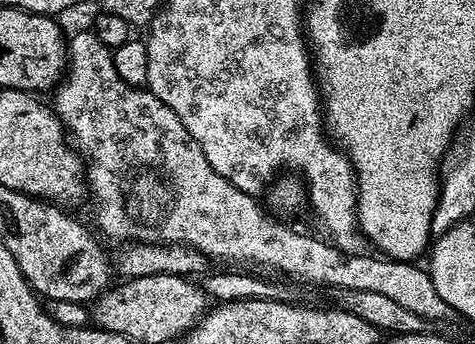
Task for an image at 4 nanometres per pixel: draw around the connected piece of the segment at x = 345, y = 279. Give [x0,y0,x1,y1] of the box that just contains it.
[52,30,452,322]

